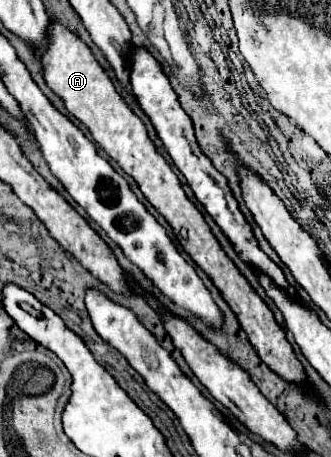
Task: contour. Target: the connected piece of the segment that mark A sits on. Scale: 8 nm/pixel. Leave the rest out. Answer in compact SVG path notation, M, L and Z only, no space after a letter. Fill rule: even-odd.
M57 22L51 24L49 38L51 38L49 48L39 54L49 88L57 96L61 96L69 114L73 114L81 124L89 128L93 140L123 168L123 172L127 172L139 184L143 196L169 222L177 242L195 260L195 264L213 280L223 300L237 314L239 324L247 332L249 342L255 346L259 358L263 358L263 362L267 362L267 366L271 366L271 370L275 370L275 374L279 374L285 382L301 386L307 380L307 374L303 370L303 364L297 360L291 344L287 342L283 328L275 322L273 312L263 302L263 298L255 294L255 290L249 286L245 276L235 268L235 264L221 250L217 238L211 234L211 228L203 220L201 212L185 196L179 178L169 168L165 158L155 150L143 122L123 102L119 92L113 88L113 82L105 74L105 70L93 58L87 44Z

